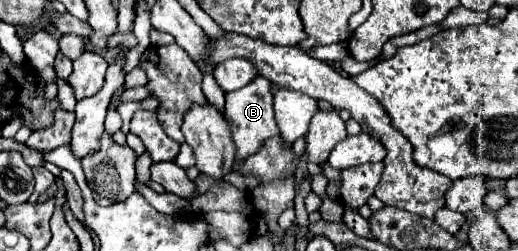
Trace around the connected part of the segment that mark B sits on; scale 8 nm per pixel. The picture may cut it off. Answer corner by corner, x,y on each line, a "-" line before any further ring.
258,75
246,87
226,93
226,111
224,113
228,113
228,119
232,121
232,139
238,149
238,153
236,153
238,159
256,153
268,137
274,137
278,133
278,125
274,119
274,99
272,99
270,87
272,87
270,81
264,79
262,75

